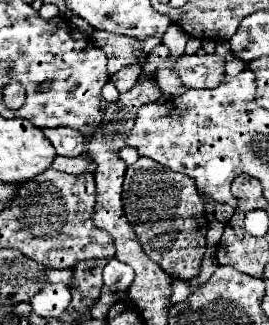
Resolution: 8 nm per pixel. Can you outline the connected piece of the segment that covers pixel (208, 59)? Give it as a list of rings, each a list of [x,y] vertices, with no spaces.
[[[181,55],[173,63],[173,71],[185,87],[213,89],[225,77],[225,59],[215,55]]]

